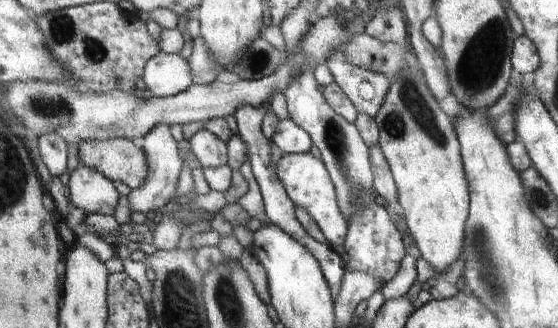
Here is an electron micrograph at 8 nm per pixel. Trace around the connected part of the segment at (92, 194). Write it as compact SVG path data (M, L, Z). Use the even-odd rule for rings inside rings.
M84 163L72 172L69 188L73 203L88 215L98 213L114 216L118 192L114 190L113 180Z

